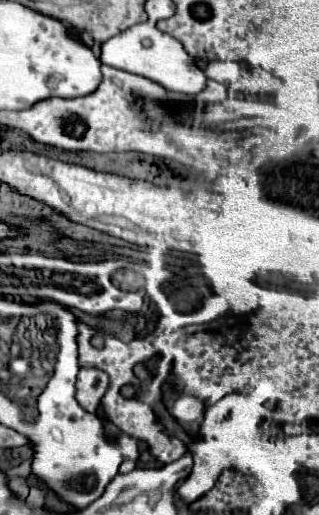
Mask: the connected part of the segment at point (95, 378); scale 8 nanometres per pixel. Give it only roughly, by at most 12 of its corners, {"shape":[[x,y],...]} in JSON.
{"shape":[[80,369],[78,403],[96,413],[108,389],[108,375],[100,369]]}

